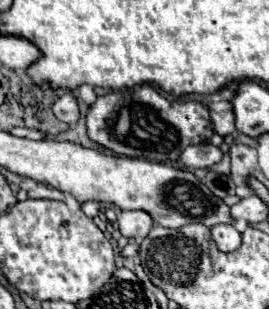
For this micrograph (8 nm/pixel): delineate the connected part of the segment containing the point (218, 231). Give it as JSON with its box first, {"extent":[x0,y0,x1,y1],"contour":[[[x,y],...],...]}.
{"extent":[211,224,241,252],"contour":[[[217,224],[211,230],[211,236],[223,252],[235,252],[241,246],[241,234],[231,224]]]}

